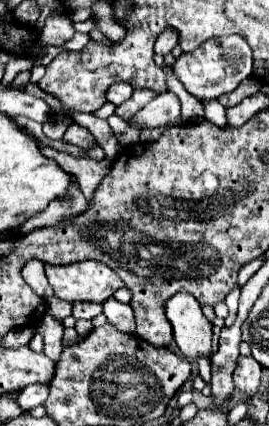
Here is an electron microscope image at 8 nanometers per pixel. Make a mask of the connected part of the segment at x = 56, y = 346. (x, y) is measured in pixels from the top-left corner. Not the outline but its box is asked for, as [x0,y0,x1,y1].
[36,315,62,361]

